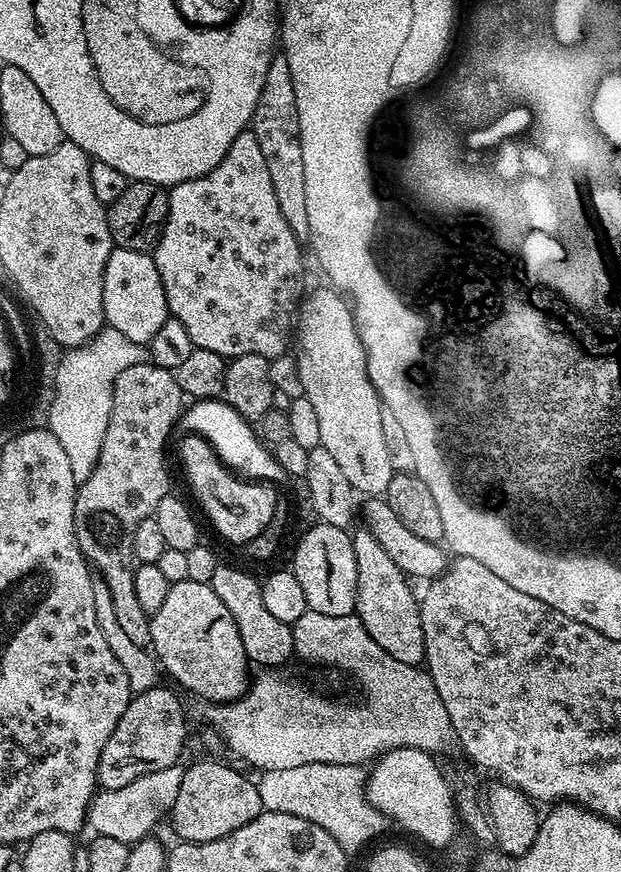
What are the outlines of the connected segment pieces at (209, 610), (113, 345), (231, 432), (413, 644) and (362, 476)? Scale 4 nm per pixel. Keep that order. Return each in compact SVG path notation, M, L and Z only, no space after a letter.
M184 579L176 584L169 583L166 598L156 612L151 613L152 643L151 651L158 661L159 667L164 668L184 688L189 688L196 696L208 700L212 704L229 704L238 700L250 687L248 668L250 661L246 650L242 650L242 638L238 638L238 626L234 626L234 618L230 618L230 610L222 606L222 598L214 594L211 584L194 582Z
M107 326L87 344L69 348L61 355L54 402L48 411L47 429L62 442L62 450L70 461L70 470L77 485L84 484L98 462L102 450L102 438L106 438L106 426L110 426L110 410L114 382L122 370L145 363L145 349L138 342L130 342L126 334Z
M221 399L199 400L191 403L185 412L181 415L178 422L179 427L185 433L203 437L205 441L216 452L216 456L231 471L241 472L245 479L251 479L258 482L269 482L279 484L286 482L287 476L278 465L275 455L271 449L259 438L253 425L242 419L234 409Z
M360 526L357 532L351 533L354 546L354 562L358 562L358 586L356 587L356 611L362 626L370 634L382 650L390 658L394 658L403 664L420 666L425 663L424 654L424 617L422 604L412 593L409 577L396 565L394 558L374 542L374 534Z
M327 287L316 288L313 292L311 289L303 297L298 323L294 328L294 355L304 387L303 396L310 398L318 417L318 427L322 433L320 447L330 450L331 456L338 462L338 466L346 474L346 479L350 481L350 486L357 493L378 496L386 492L393 475L382 434L380 396L368 376L368 359L356 329L353 309L335 287Z

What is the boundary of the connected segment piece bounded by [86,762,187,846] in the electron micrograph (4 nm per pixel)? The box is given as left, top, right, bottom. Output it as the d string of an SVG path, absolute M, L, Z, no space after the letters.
M177 762L174 766L167 767L166 770L155 771L152 774L143 775L142 778L136 778L133 782L130 782L129 785L120 786L117 790L106 791L101 789L97 791L96 795L92 797L91 804L88 807L88 818L86 821L87 827L92 828L92 832L97 836L104 836L108 838L115 838L118 842L122 842L126 845L133 845L136 842L147 839L153 832L151 832L152 828L159 822L160 818L164 815L164 817L171 811L173 806L174 798L176 797L176 789L181 785L182 775L184 775L187 765L182 762Z

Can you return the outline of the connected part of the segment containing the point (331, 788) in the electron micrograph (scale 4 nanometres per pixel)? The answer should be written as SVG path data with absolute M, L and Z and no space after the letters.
M311 764L310 766L293 766L290 770L270 770L260 772L259 779L255 781L258 790L258 798L262 798L262 806L266 812L278 814L294 814L294 818L304 818L306 822L312 822L314 826L320 826L342 846L342 850L349 854L355 854L363 844L371 842L375 836L384 832L384 827L389 827L390 821L383 816L364 794L366 772L358 764Z

